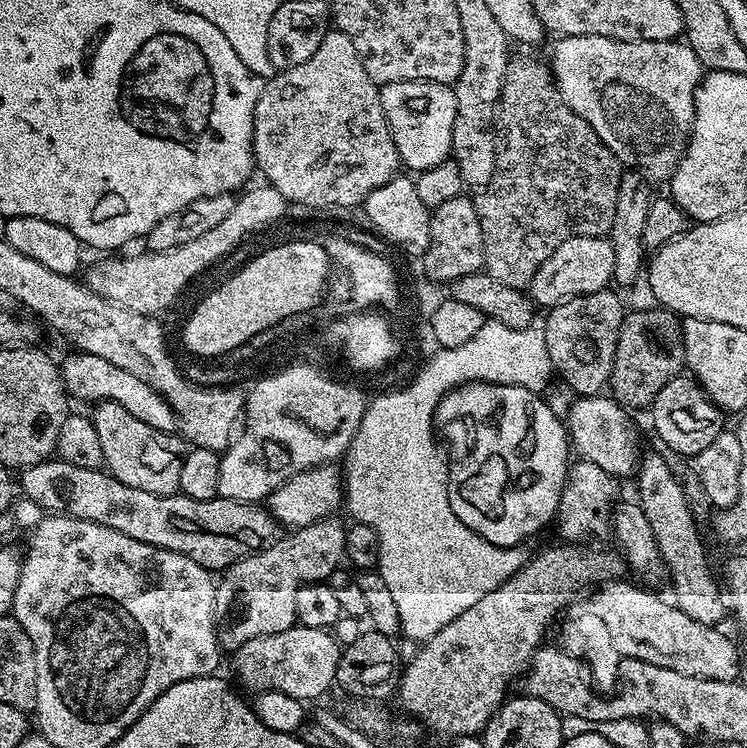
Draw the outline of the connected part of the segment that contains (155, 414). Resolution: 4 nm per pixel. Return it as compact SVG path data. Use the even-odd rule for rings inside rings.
M73 351L71 355L62 360L62 375L64 388L73 401L85 400L88 406L95 405L101 400L118 402L122 410L134 414L138 422L146 422L146 426L154 426L154 430L171 433L177 431L174 410L168 405L166 398L162 398L162 394L154 390L154 386L146 386L142 378L122 370L122 366L114 366L114 362L106 362L106 358L98 358L98 354Z

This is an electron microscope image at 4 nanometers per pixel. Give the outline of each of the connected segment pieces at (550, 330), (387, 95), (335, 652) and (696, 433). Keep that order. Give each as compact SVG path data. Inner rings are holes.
M612 290L582 294L562 300L547 309L542 335L550 354L552 371L577 397L598 396L612 379L614 350L618 346L618 330L626 315L626 307Z
M429 80L390 82L380 88L380 101L405 169L425 172L451 157L456 99L449 85Z
M293 626L278 634L266 634L242 642L242 646L238 646L231 653L232 668L236 671L237 678L240 679L239 687L249 688L252 694L281 691L283 694L290 694L291 698L309 702L309 700L316 700L319 696L326 695L328 687L336 684L336 671L341 651L342 645L331 631Z
M688 374L676 376L666 382L662 390L658 390L650 405L651 412L652 428L656 431L657 438L670 451L688 458L695 458L699 452L706 450L706 446L710 446L710 442L714 442L714 438L718 438L718 434L725 427L725 417L720 409Z

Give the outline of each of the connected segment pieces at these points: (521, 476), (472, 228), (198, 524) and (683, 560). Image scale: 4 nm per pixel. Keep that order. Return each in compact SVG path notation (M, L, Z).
M473 380L471 384L459 384L457 388L452 388L445 396L440 399L436 407L435 427L446 445L446 467L448 469L448 501L458 514L458 518L470 530L474 530L486 542L494 542L494 546L503 548L514 548L525 543L527 536L532 536L540 531L546 524L554 520L560 507L560 495L564 489L564 479L568 476L570 459L570 441L566 431L566 424L561 417L551 412L543 395L526 390L522 386L510 386L509 384L488 384L484 380Z
M461 194L442 202L442 206L431 209L430 240L425 250L422 263L423 274L429 281L451 282L466 274L481 271L484 266L484 247L482 246L482 222L478 222L478 210L475 199L468 194Z
M59 458L43 460L23 469L18 476L18 488L25 492L34 503L48 514L67 514L77 516L79 520L89 520L107 528L118 530L130 538L138 538L138 542L146 542L155 548L165 548L181 552L194 562L209 570L223 570L232 565L234 558L245 550L256 550L265 542L275 542L282 535L281 525L274 519L267 507L256 502L242 500L195 500L189 496L155 496L146 494L146 490L134 490L134 486L126 486L126 482L118 482L118 478L108 475L100 468L83 468Z
M647 453L641 459L636 471L637 478L638 503L642 506L646 520L654 532L660 559L672 576L673 604L696 622L712 627L721 625L721 620L725 612L727 614L728 608L721 585L718 580L716 582L710 570L706 550L681 484L674 476L669 464L658 454L648 455Z

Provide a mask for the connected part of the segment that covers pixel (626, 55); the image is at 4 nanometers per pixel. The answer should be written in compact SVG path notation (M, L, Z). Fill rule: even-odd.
M586 34L585 36L560 36L557 44L552 48L552 60L550 59L550 71L554 77L554 83L559 91L560 98L578 118L582 118L602 138L602 142L615 154L621 165L628 170L639 170L649 181L664 180L671 177L682 157L684 157L684 147L688 145L688 136L692 132L692 123L696 115L694 114L694 94L700 84L702 75L702 65L694 54L694 50L686 42L679 39L663 40L662 42L646 42L645 40L615 40L614 38L602 38L598 34Z

